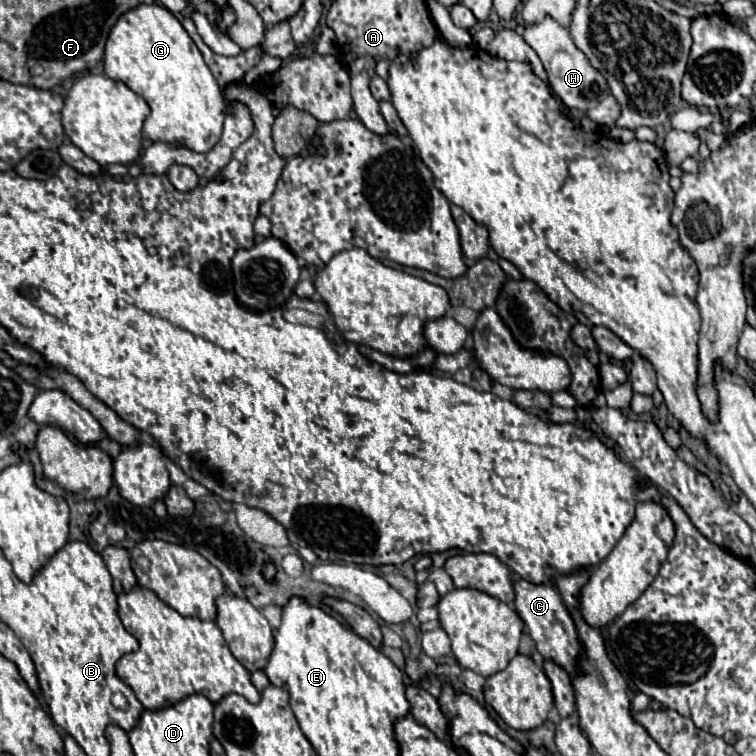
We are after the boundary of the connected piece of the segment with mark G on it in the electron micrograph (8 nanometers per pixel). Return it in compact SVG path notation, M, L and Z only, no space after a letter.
M139 4L121 14L107 36L103 66L105 76L127 84L147 100L151 114L143 132L153 142L179 142L197 152L211 150L217 144L225 118L223 90L217 86L191 36L167 8Z

